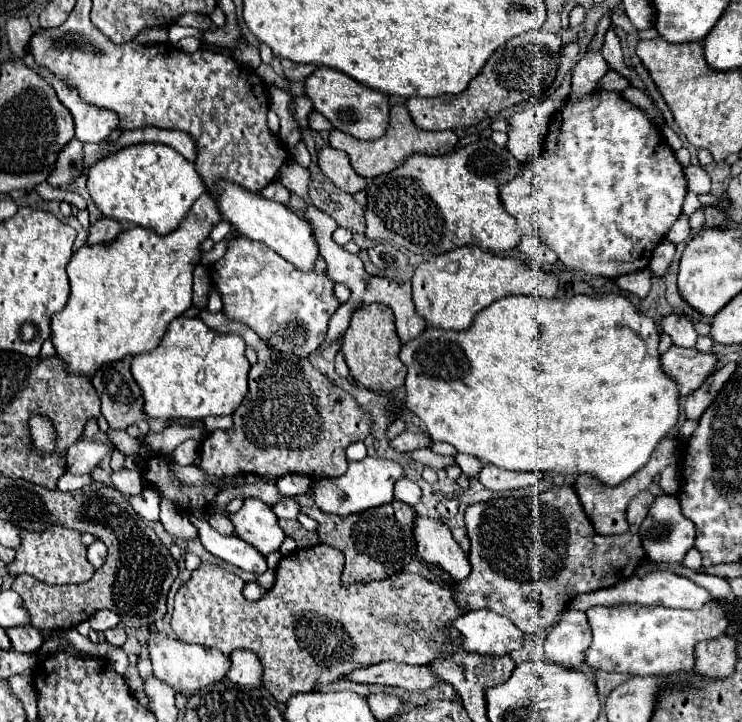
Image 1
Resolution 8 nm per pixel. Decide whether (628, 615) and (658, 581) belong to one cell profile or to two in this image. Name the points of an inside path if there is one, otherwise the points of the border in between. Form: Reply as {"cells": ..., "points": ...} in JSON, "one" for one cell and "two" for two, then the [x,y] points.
{"cells":"two","points":[[585,611],[594,606],[657,606],[697,610],[707,605],[713,599]]}

